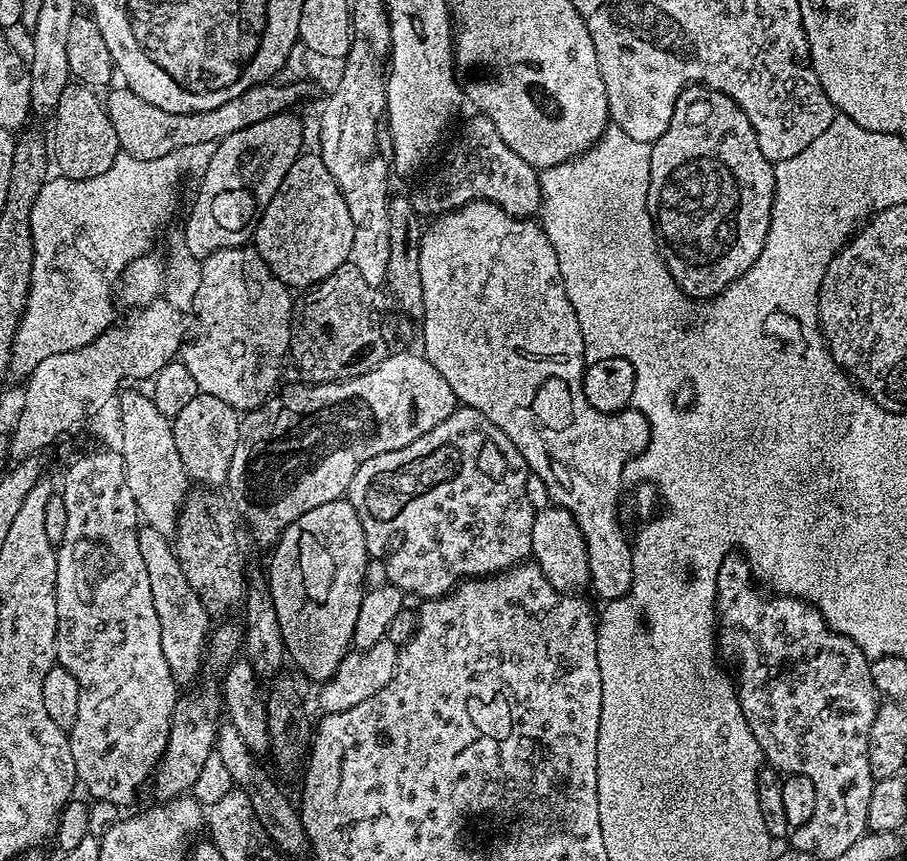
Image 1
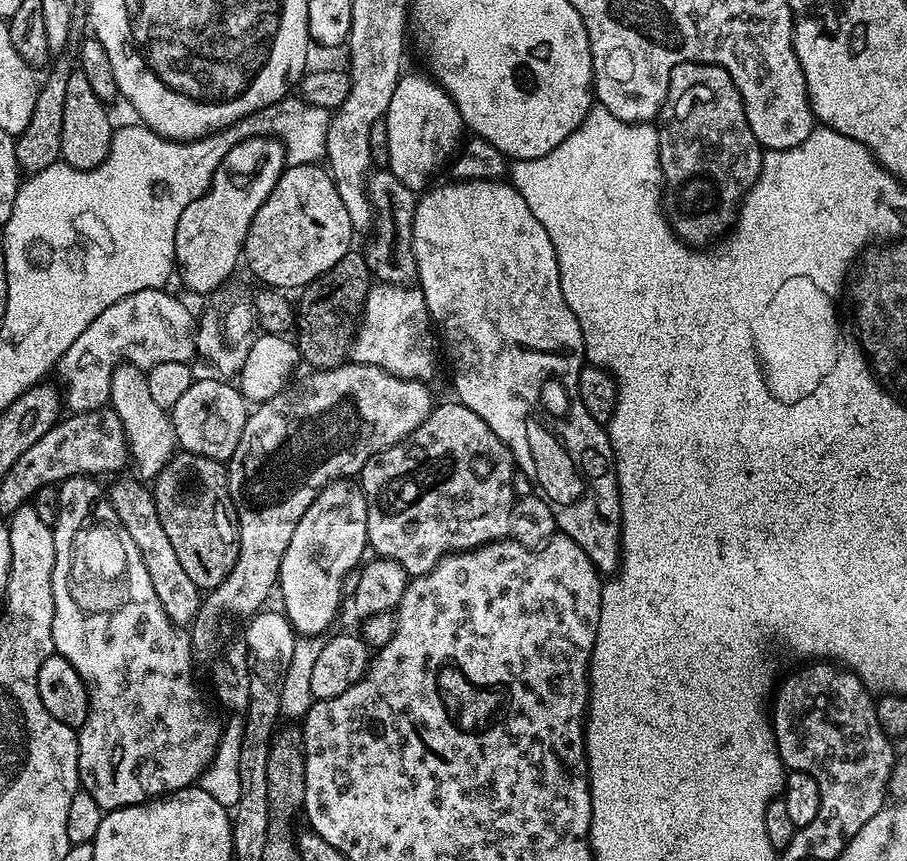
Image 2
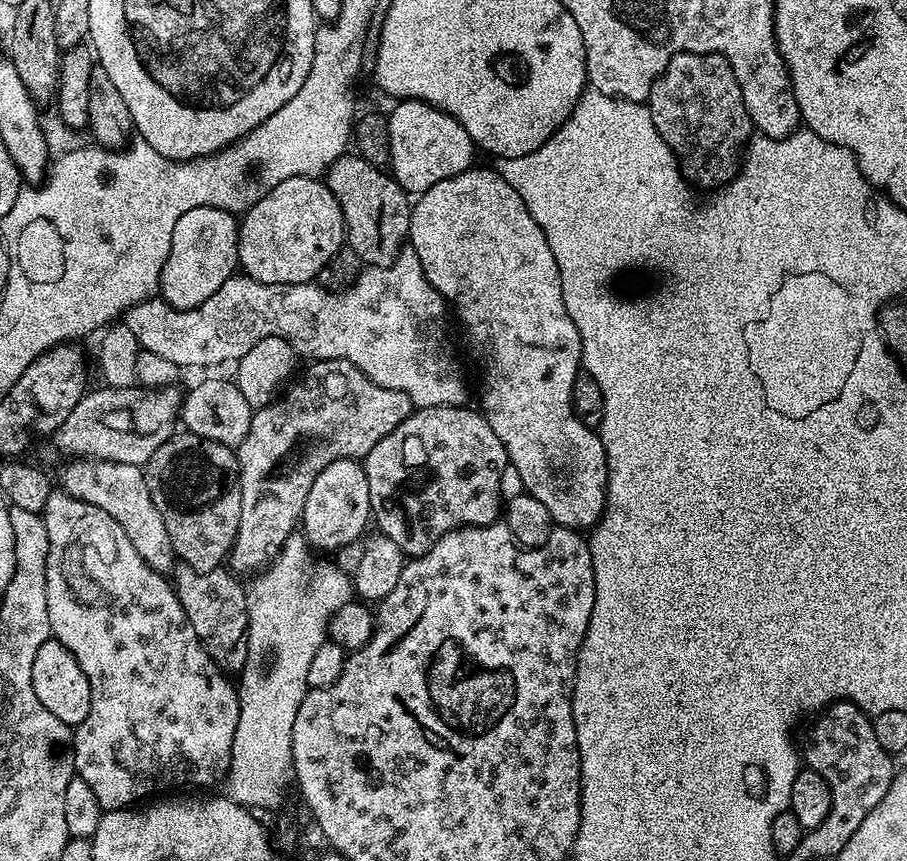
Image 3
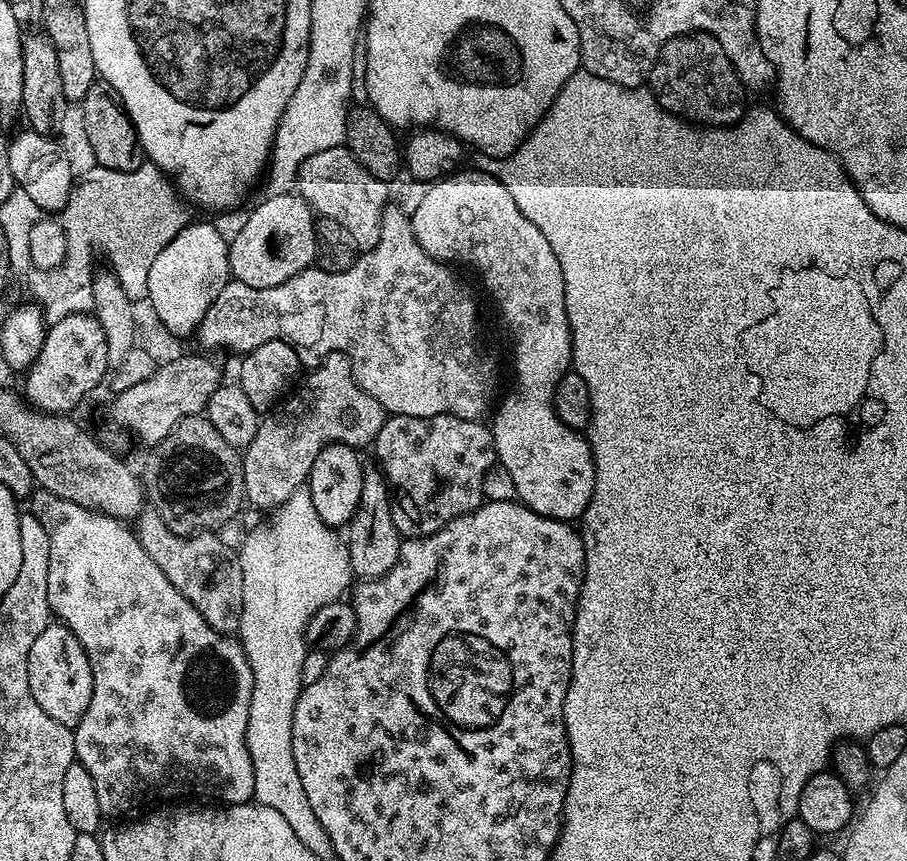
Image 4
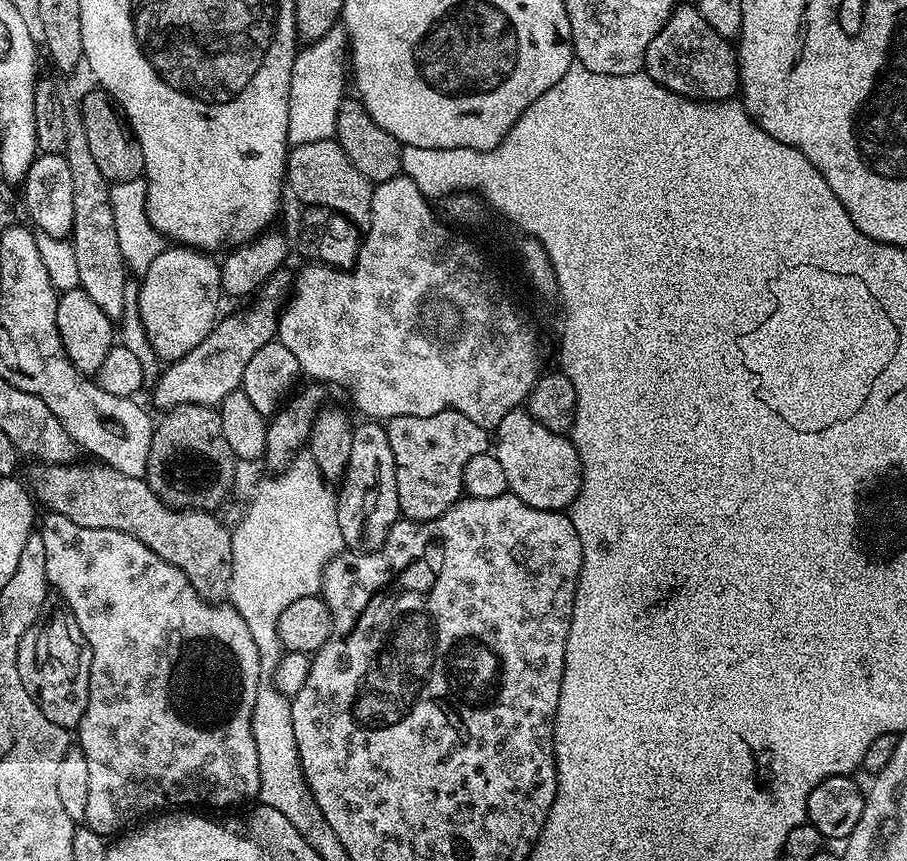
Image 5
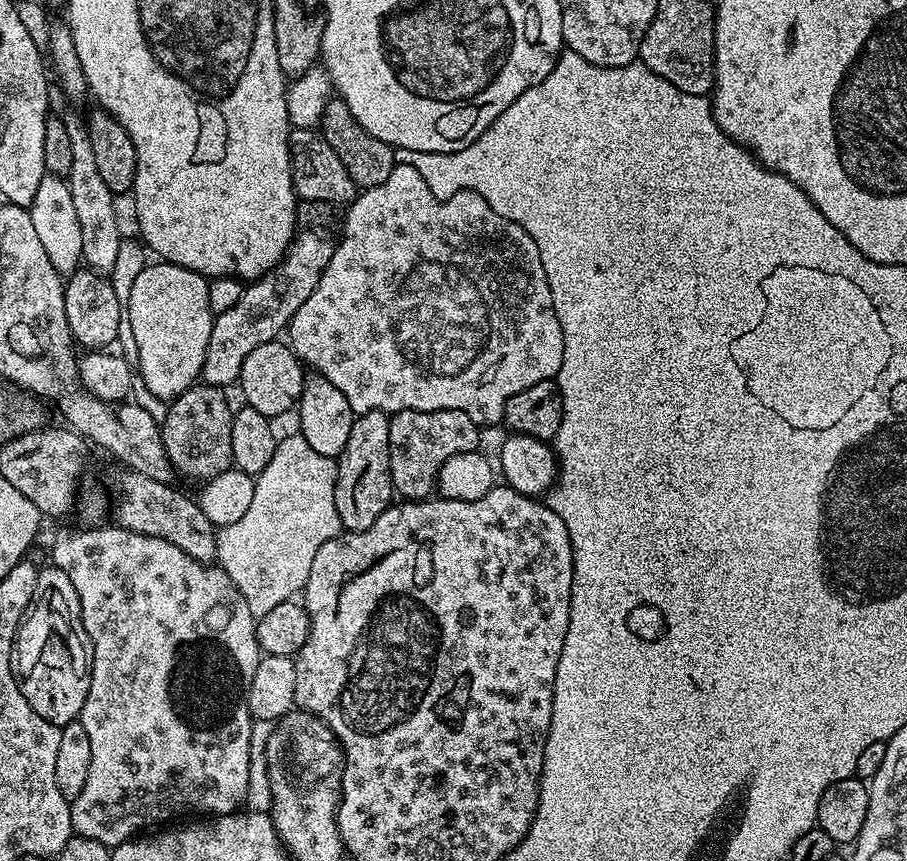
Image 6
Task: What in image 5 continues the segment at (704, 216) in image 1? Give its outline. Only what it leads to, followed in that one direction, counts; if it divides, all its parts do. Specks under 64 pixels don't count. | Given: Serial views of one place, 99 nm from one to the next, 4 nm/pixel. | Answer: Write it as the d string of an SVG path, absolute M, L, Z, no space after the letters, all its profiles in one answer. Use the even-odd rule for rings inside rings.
M691 3L673 8L670 18L654 34L654 42L646 46L643 71L666 90L701 102L723 102L737 95L740 87L738 56L725 37L710 26L706 18Z

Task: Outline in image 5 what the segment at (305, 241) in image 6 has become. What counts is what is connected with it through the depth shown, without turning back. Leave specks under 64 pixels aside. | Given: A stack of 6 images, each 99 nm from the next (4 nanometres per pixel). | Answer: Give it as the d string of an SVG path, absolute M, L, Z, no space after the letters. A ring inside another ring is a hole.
M281 270L273 274L245 312L225 315L215 328L194 346L190 354L167 365L168 368L156 380L152 400L160 410L177 408L179 404L210 404L219 406L226 394L237 391L244 383L246 366L262 346L277 339L280 314L294 288L293 273Z

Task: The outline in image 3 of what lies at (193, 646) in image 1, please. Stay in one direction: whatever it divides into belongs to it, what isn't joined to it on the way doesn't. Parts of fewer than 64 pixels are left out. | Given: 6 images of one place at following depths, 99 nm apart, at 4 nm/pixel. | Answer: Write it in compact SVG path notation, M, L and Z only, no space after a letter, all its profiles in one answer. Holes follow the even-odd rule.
M76 458L64 468L58 484L63 491L70 493L74 498L82 502L90 502L90 506L98 506L98 510L106 510L122 530L126 530L126 538L134 542L134 550L142 554L142 558L149 564L154 571L161 574L168 574L175 569L178 557L172 543L170 534L166 534L166 522L162 522L162 514L158 514L158 506L154 506L154 498L150 498L150 486L146 486L144 469L139 464L127 464L126 462L106 462L105 460L90 460L87 458Z

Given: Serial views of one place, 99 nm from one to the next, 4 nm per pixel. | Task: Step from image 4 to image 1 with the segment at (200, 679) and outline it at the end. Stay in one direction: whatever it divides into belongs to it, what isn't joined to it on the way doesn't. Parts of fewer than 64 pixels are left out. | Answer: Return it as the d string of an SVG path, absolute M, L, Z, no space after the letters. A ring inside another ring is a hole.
M119 451L88 452L85 456L78 457L64 476L62 495L66 502L66 526L56 548L56 662L59 667L70 670L74 678L78 678L78 719L68 732L70 754L74 754L77 781L94 799L101 800L104 804L128 804L139 794L140 787L147 780L149 783L153 779L160 766L160 759L164 757L170 738L170 722L178 699L178 685L170 674L170 666L166 666L166 654L162 654L162 630L158 630L158 614L154 610L154 598L150 598L150 578L146 574L146 562L142 562L142 550L138 550L136 503L134 494L130 494L130 486L126 483L126 466Z

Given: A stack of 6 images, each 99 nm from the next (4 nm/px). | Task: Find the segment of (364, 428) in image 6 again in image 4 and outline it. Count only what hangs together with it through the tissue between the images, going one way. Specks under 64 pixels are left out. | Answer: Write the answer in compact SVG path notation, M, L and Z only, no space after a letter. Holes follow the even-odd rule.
M369 467L362 478L362 498L358 498L358 510L354 510L352 521L346 525L350 566L360 580L377 580L392 569L394 562L398 562L402 537L394 526L393 511L388 481L379 467Z

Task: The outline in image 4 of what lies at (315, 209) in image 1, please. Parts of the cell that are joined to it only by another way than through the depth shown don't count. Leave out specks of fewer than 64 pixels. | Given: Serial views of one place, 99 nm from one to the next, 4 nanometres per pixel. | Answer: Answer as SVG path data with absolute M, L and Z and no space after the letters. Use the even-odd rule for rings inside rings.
M295 191L277 196L265 195L264 201L230 236L228 261L231 279L251 288L282 286L294 274L316 264L316 221L312 207Z

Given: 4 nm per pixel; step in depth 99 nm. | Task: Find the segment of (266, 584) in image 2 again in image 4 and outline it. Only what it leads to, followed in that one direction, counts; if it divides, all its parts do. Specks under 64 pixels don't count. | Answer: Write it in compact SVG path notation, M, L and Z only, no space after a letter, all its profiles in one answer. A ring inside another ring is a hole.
M330 353L309 372L312 373L300 389L297 387L279 407L261 419L254 442L243 449L244 494L247 503L256 508L275 510L290 498L290 494L301 491L310 466L314 466L314 458L318 458L328 444L345 444L364 450L367 444L369 447L375 441L378 430L384 425L384 408L378 398L370 398L370 394L362 390L346 353Z

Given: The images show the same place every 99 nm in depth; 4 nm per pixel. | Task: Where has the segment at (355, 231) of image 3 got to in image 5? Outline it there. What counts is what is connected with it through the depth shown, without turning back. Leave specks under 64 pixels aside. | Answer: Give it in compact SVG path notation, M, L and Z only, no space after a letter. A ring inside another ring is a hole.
M335 139L295 145L288 154L286 184L304 206L326 206L358 226L367 226L374 184L367 180Z

